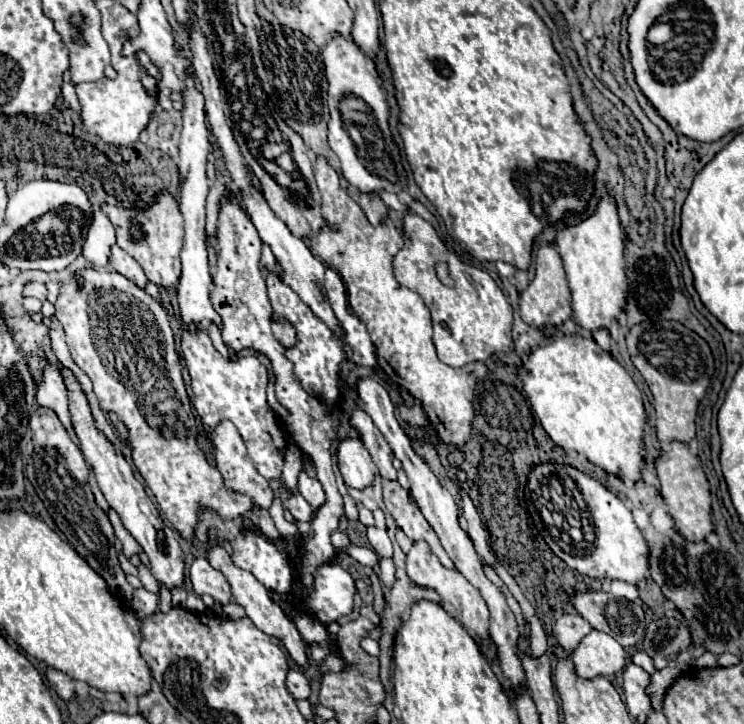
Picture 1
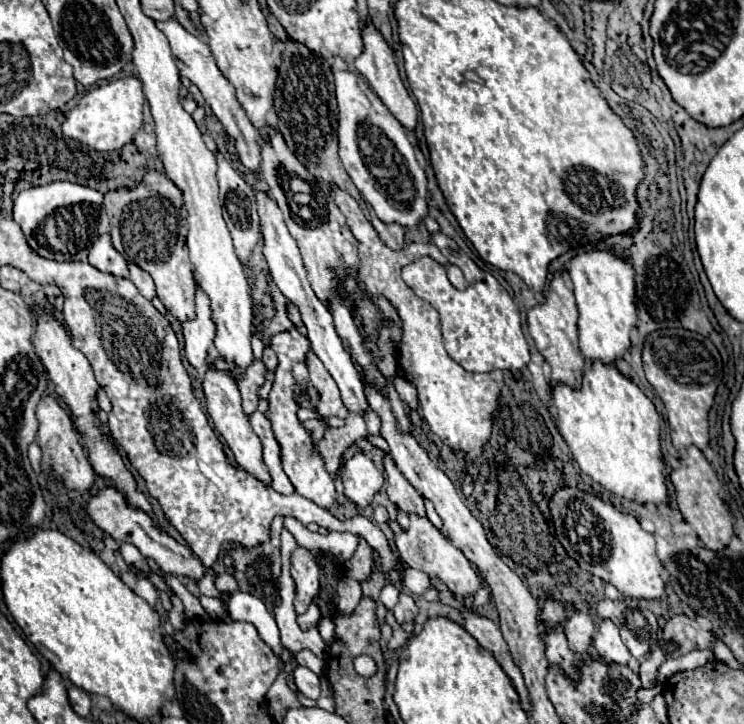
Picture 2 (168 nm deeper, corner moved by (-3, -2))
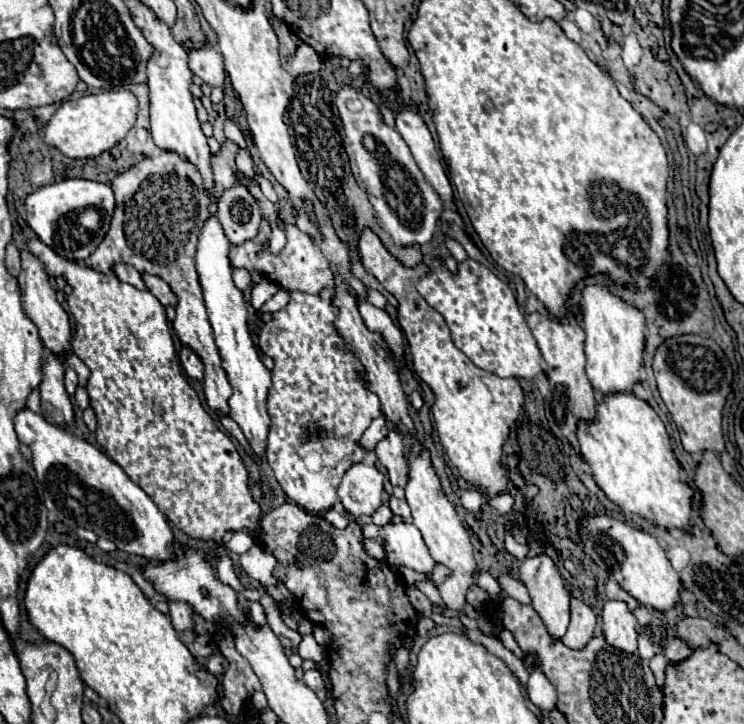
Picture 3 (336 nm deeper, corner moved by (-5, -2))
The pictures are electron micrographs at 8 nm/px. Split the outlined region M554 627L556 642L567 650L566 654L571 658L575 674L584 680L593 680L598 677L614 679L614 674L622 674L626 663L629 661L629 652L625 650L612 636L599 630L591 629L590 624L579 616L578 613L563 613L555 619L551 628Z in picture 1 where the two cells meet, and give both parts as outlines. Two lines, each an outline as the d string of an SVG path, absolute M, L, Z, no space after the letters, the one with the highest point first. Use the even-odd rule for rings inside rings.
M563 613L555 619L551 628L554 627L554 638L556 642L567 650L566 654L572 653L581 640L591 632L591 626L579 616L578 613Z
M591 629L568 657L572 660L575 674L584 680L598 677L614 679L616 672L622 674L629 661L629 652L612 636Z

